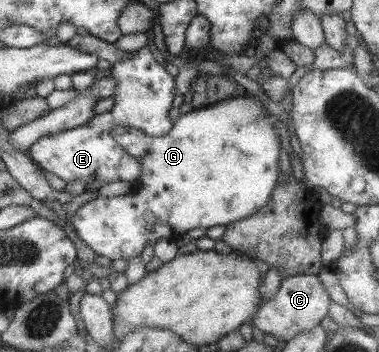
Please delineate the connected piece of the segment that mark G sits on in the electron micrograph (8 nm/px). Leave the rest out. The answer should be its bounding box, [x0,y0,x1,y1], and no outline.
[71,94,279,259]

